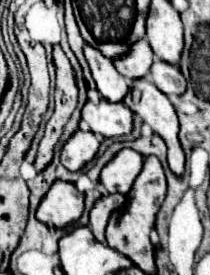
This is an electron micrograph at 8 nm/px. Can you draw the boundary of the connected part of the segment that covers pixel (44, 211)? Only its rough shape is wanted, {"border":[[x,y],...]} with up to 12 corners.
{"border":[[54,181],[36,219],[66,227],[84,209],[84,195]]}

